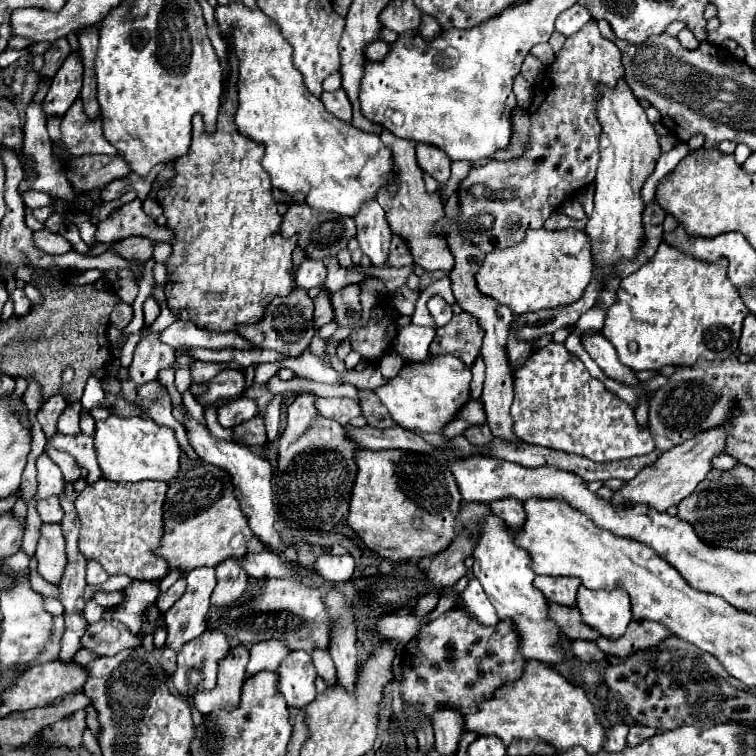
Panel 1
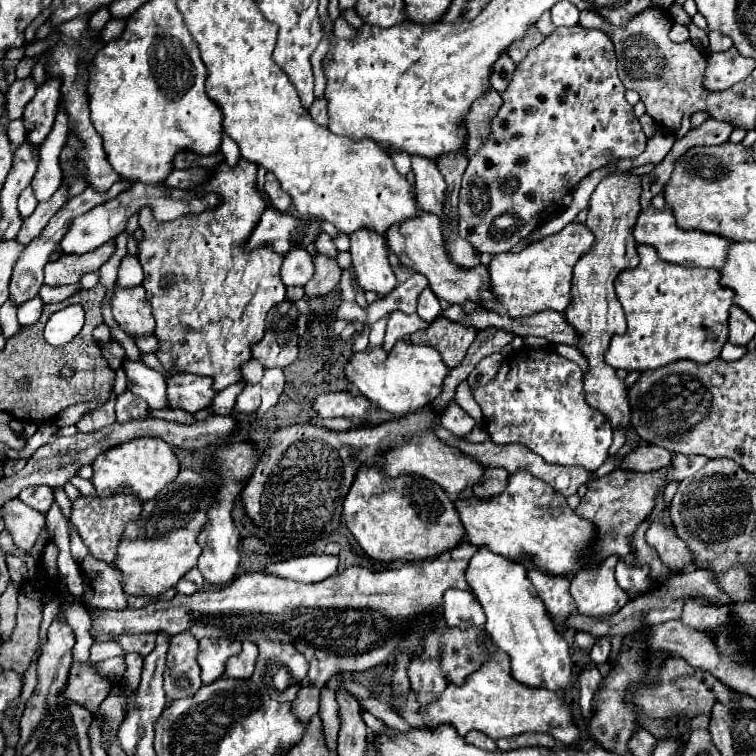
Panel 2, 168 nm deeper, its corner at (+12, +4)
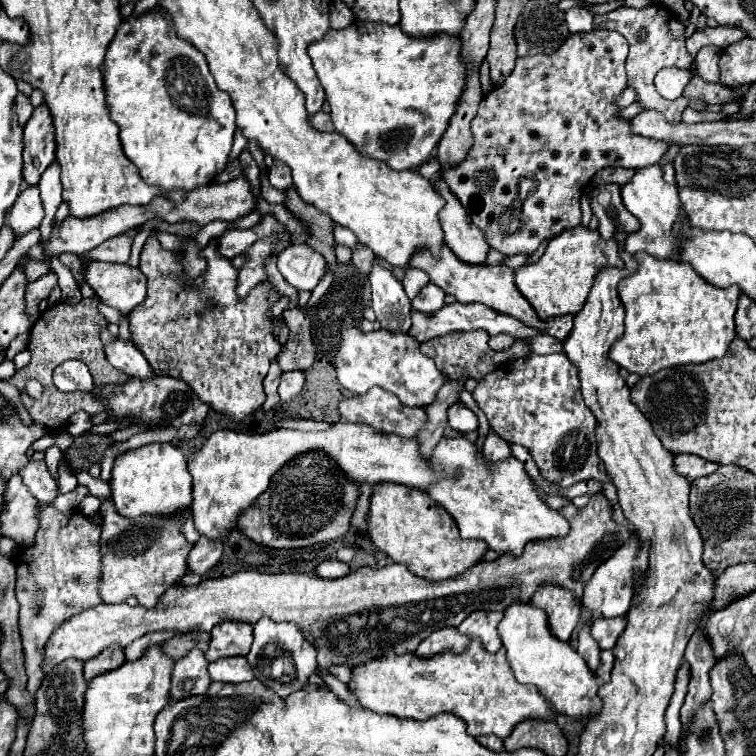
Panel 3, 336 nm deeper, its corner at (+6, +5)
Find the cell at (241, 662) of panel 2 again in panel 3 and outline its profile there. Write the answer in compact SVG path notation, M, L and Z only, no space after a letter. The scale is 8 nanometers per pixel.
M232 656L232 658L222 658L214 660L208 664L208 674L216 682L248 682L254 678L248 662L244 656Z

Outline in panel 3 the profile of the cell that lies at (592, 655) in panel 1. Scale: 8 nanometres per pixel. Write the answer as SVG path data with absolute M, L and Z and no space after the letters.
M598 618L592 624L592 636L598 640L602 650L614 648L618 636L626 628L626 618Z

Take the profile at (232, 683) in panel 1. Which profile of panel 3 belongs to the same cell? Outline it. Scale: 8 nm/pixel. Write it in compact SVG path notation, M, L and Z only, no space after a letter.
M224 620L212 630L210 648L206 658L210 662L222 656L246 656L252 644L252 624L242 624L236 620Z

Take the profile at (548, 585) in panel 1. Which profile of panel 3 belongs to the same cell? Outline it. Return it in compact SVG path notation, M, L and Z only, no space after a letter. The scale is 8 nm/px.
M542 586L534 594L532 604L546 612L550 632L558 640L568 642L580 618L580 606L576 604L576 598L570 594L570 590L560 586Z

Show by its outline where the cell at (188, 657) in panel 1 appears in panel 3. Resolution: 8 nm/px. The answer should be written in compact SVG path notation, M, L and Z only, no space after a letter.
M194 648L174 664L170 696L172 700L182 700L188 696L204 694L210 682L212 680L208 676L208 660L198 648Z

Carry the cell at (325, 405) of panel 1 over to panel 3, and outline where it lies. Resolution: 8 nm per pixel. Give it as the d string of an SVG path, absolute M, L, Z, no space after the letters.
M370 388L370 392L366 392L362 396L344 400L340 404L340 414L342 414L344 422L370 424L370 426L374 426L374 428L378 428L382 432L390 432L390 434L398 434L398 436L406 436L406 438L416 436L418 430L426 422L424 408L420 408L420 406L416 406L416 408L404 406L404 404L400 404L400 400L394 394L390 394L390 392L382 390L382 388Z

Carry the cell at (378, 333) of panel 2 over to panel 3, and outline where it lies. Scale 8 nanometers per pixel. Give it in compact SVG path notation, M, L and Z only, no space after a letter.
M374 262L370 272L370 286L372 286L372 308L376 312L376 320L388 332L402 332L410 330L410 298L406 296L402 284L394 278L390 270Z

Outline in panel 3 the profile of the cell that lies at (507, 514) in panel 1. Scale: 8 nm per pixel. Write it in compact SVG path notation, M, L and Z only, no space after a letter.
M494 430L488 432L484 446L482 446L482 452L486 454L486 460L490 460L490 462L500 462L500 460L506 460L512 456L510 446Z

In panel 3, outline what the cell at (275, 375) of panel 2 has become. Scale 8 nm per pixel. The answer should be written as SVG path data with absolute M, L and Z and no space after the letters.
M294 370L294 372L284 372L282 374L282 380L280 380L280 388L278 388L278 394L280 394L280 400L290 400L294 396L298 396L304 388L304 372L300 370Z

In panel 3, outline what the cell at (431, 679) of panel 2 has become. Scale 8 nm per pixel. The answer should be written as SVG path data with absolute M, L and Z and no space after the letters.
M440 628L432 632L426 640L420 642L416 654L422 658L436 656L444 650L454 650L454 652L464 652L464 648L470 644L468 636L462 636L456 628Z

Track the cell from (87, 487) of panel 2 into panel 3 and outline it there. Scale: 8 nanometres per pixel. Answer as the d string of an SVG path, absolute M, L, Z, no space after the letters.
M102 502L102 584L98 586L102 602L120 604L134 596L142 606L152 608L162 592L186 574L186 556L192 550L192 544L180 532L186 516L190 514L124 518L112 502Z

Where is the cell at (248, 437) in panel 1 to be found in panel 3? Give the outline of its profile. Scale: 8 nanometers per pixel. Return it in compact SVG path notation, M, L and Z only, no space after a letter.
M90 434L90 442L88 442L88 438L76 438L74 446L64 454L64 458L68 460L68 466L72 472L88 470L92 464L98 464L102 460L102 452L110 444L114 444L114 442L108 436Z

